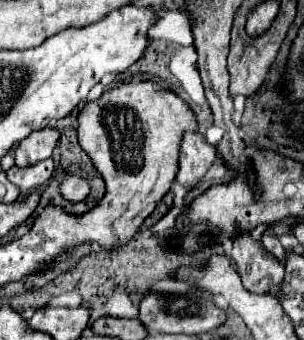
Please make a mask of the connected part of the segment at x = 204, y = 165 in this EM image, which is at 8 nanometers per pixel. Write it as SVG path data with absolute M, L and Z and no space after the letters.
M186 134L180 146L180 170L176 180L182 186L192 186L198 178L204 178L210 166L216 162L216 148L210 146L202 134Z

